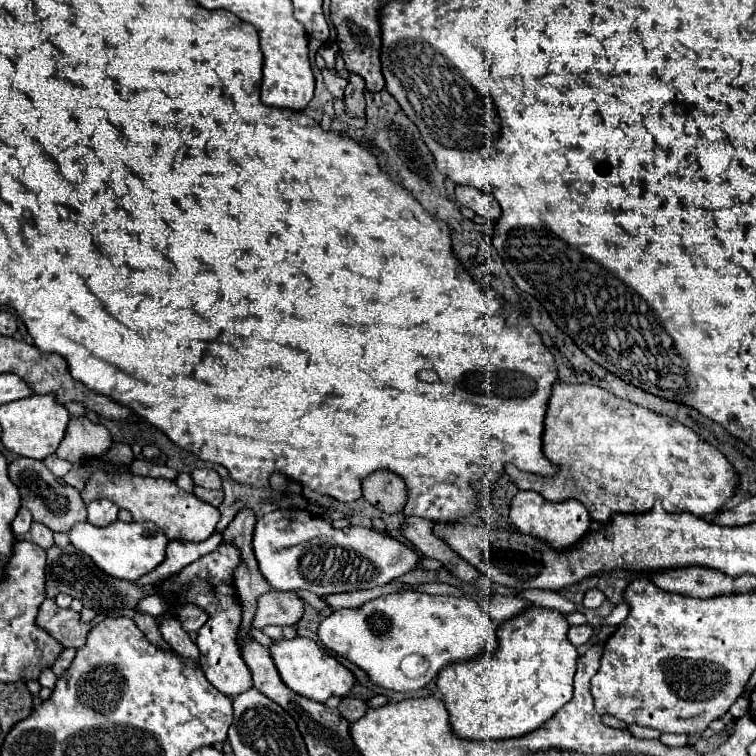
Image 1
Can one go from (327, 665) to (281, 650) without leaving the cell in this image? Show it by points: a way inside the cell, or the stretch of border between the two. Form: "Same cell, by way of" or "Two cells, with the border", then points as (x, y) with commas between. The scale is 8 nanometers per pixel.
Same cell, by way of (295, 655)

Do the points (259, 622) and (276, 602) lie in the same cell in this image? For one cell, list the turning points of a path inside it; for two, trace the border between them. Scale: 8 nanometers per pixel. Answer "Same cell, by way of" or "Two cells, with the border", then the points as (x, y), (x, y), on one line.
Same cell, by way of (265, 610)

